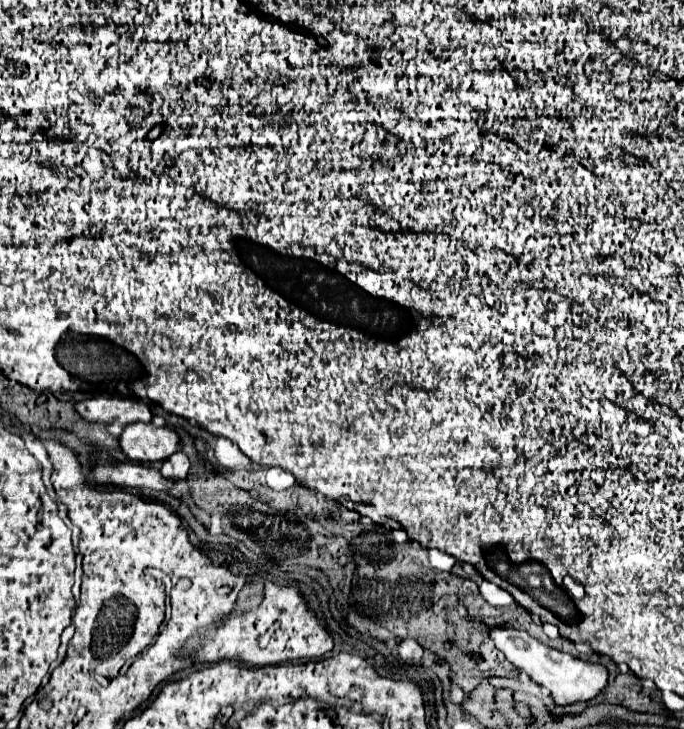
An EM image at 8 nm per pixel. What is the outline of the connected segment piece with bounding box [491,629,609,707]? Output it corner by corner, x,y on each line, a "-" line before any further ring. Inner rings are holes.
493,629
491,639
499,651
507,655
507,661
511,661
517,669
523,669
531,677
539,677
539,685
547,687
553,701
561,707
571,703
587,703
595,699
609,681
609,671
601,663
589,663
579,657
573,657
571,653
563,653
559,649
553,649
549,645
543,645
535,637
531,637
527,631
517,629

